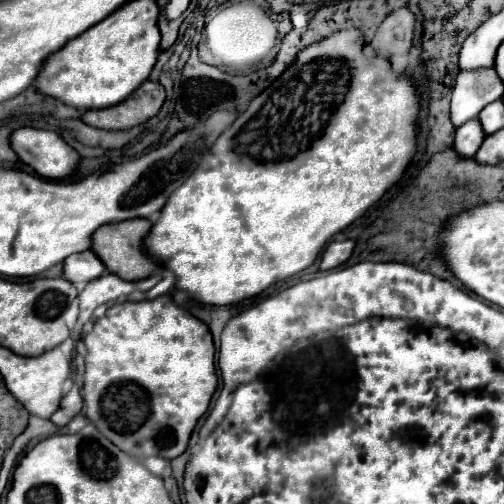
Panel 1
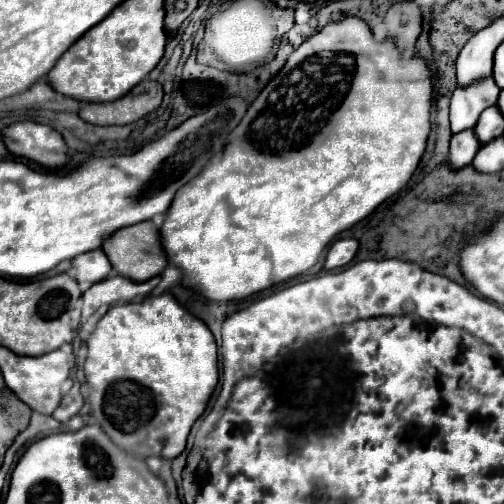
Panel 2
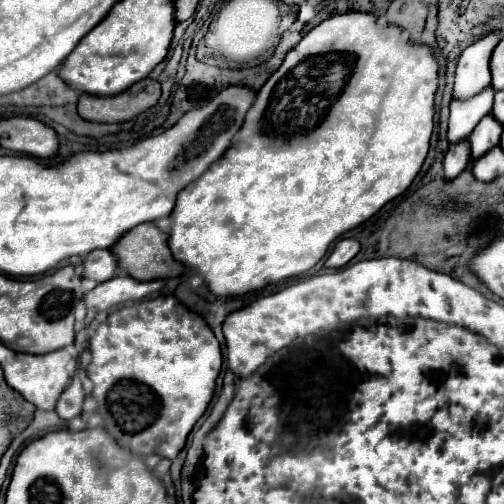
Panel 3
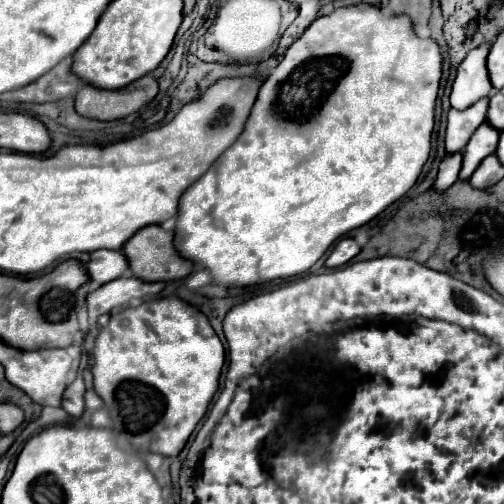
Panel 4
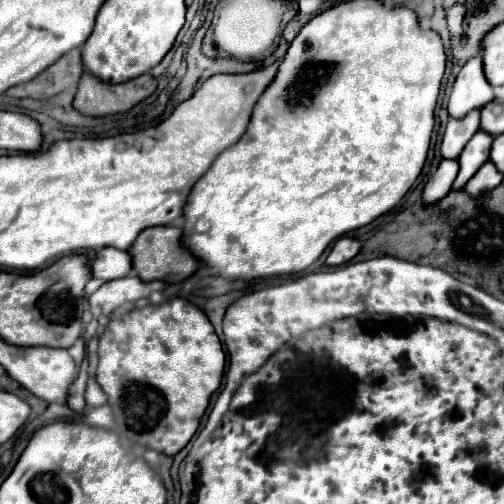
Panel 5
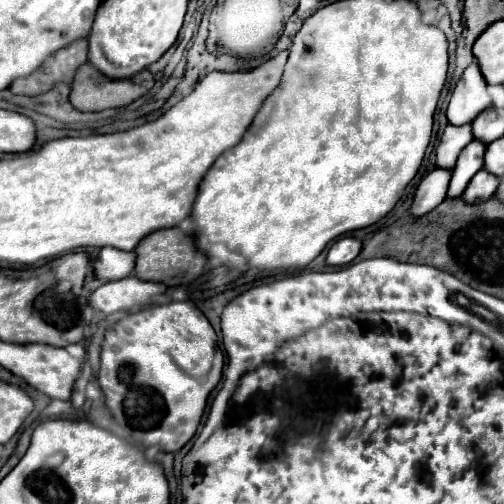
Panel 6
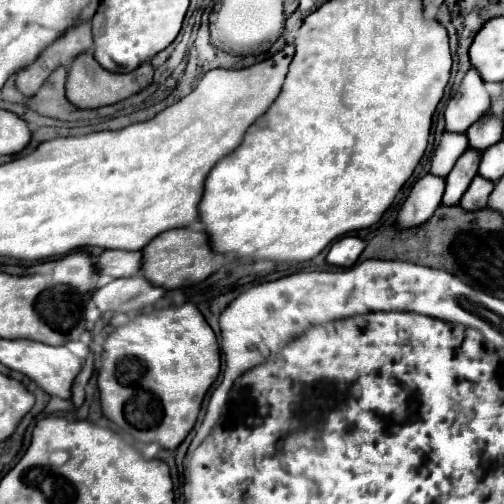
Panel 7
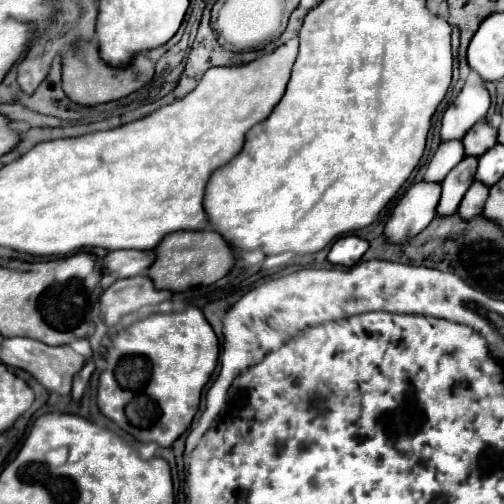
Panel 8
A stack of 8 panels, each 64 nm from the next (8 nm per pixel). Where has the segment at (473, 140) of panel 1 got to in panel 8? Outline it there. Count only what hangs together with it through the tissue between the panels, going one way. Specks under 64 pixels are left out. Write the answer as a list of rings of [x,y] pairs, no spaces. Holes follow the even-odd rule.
[[[416,182],[396,204],[392,218],[386,222],[386,238],[392,242],[404,242],[424,230],[436,216],[436,204],[440,200],[440,184]]]

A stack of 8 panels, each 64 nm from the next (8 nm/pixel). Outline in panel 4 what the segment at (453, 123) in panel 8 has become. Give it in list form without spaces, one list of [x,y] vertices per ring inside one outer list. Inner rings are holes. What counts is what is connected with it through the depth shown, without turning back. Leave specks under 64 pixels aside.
[[[482,44],[472,48],[456,72],[456,82],[452,86],[450,104],[458,110],[472,106],[476,100],[492,94],[490,76],[486,70],[486,58],[490,52],[490,44]]]

